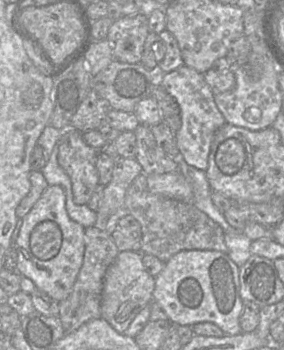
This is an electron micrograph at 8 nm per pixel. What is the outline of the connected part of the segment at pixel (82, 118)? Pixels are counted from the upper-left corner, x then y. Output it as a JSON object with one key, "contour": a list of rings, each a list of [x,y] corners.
{"contour":[[[91,88],[70,119],[69,128],[82,133],[98,129],[104,123],[104,118],[110,109],[107,101]]]}

